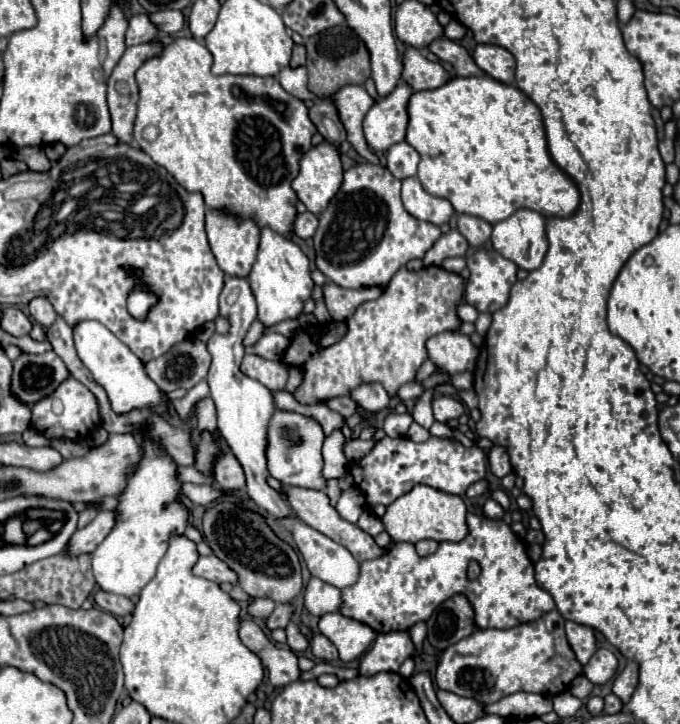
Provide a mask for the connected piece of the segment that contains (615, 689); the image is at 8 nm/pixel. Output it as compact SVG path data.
M628 661L628 665L624 667L624 671L614 679L614 685L612 685L612 693L616 697L620 697L622 703L628 703L632 693L634 693L634 687L638 683L638 665L634 661Z

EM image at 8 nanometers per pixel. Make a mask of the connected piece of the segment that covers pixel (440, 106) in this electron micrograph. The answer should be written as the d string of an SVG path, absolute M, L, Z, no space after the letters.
M474 75L474 77L452 77L448 79L442 87L438 89L428 89L428 91L418 91L410 95L408 101L408 129L406 129L406 143L410 143L418 153L420 153L420 163L418 163L418 179L422 183L422 187L436 197L444 197L452 203L452 207L456 209L456 213L468 213L474 217L480 217L488 223L498 223L504 221L506 217L510 217L514 211L526 207L532 211L538 211L542 215L550 215L550 217L564 217L564 215L572 215L580 203L580 195L576 185L572 183L572 179L568 175L564 175L554 161L550 159L548 147L546 147L546 133L544 133L544 123L542 123L542 115L538 115L538 107L536 103L524 95L518 87L514 85L506 85L500 83L488 75Z

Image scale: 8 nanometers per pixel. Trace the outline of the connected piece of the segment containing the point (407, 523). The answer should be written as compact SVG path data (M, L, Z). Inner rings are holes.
M416 485L412 493L406 493L404 497L398 497L392 505L388 505L386 515L382 517L382 523L386 527L386 533L392 537L392 543L384 547L386 551L392 549L396 543L418 543L422 539L432 539L438 543L440 541L458 543L468 533L466 505L462 497L432 489L426 485Z

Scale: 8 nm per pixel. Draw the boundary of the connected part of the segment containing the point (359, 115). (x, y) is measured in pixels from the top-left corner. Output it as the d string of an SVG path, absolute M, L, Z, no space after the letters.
M346 85L332 95L332 103L346 129L348 141L358 151L358 155L362 155L370 163L378 163L378 157L370 151L364 137L358 135L358 131L362 131L362 121L364 121L368 109L374 105L374 101L368 97L366 89L362 85Z

